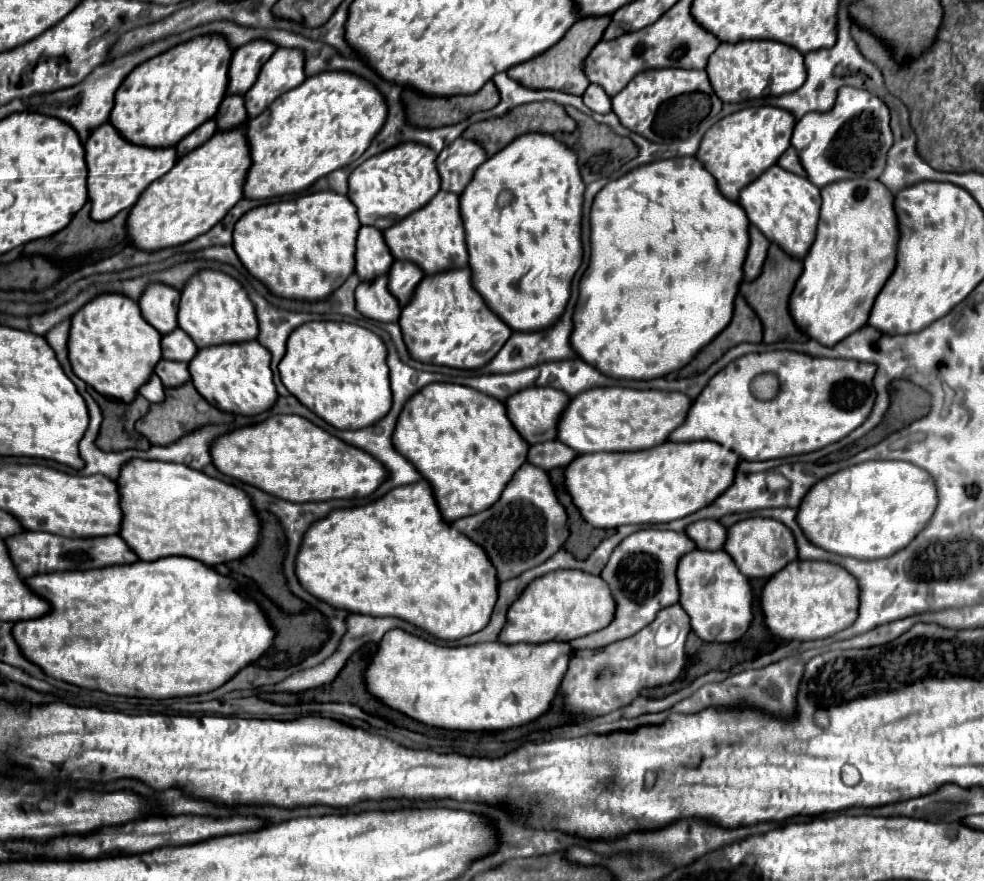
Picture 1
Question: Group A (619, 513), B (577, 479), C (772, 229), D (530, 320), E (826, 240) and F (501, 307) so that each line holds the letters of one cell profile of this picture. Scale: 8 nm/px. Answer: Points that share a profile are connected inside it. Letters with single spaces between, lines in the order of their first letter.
A B
C
D F
E

